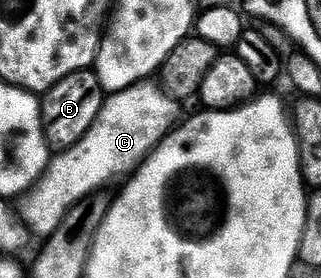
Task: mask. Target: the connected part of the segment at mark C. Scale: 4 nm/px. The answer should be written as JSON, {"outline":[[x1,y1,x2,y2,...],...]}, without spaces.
{"outline":[[151,83,133,84,122,92,112,93,99,110,99,118,95,118,91,130,87,130,87,134,83,134,83,138,75,142,75,146,58,151,50,159,49,166,41,179,20,201,22,204,21,208,19,207,19,215,32,233,37,235,38,232,41,238,49,237,63,222,65,215,81,200,88,200,94,194,100,193,97,191,107,187,112,180,124,181,132,176,144,164,145,159,153,153,154,148,158,148,161,141,173,131,175,127,173,119,177,116,178,105,165,92,162,92,156,83]]}

